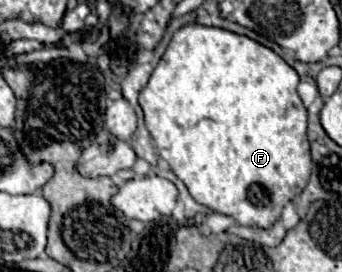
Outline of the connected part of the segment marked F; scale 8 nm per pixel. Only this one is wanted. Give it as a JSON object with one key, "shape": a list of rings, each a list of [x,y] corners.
{"shape":[[[186,24],[182,26],[170,40],[164,56],[160,58],[158,66],[154,68],[148,84],[144,86],[144,90],[140,92],[140,106],[144,110],[144,122],[146,128],[150,130],[156,146],[158,146],[158,154],[170,164],[172,172],[186,184],[190,196],[198,202],[204,204],[206,208],[210,208],[212,212],[224,214],[234,218],[240,226],[250,226],[250,228],[270,228],[282,214],[282,208],[296,196],[300,194],[310,178],[310,146],[308,146],[308,138],[306,138],[306,108],[302,104],[302,100],[296,94],[296,86],[298,86],[298,74],[292,66],[288,66],[276,52],[272,52],[270,48],[246,38],[246,36],[238,36],[232,32],[226,32],[222,28],[206,28],[200,24]]]}

